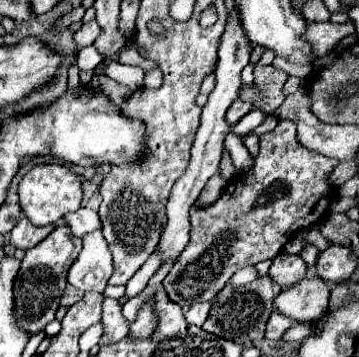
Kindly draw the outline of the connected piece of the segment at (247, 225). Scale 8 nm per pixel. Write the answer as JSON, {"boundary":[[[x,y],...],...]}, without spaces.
{"boundary":[[[282,119],[278,121],[276,129],[270,133],[264,133],[259,137],[259,152],[254,158],[254,163],[250,171],[238,173],[237,177],[230,179],[222,197],[208,205],[202,207],[198,203],[192,205],[190,209],[190,219],[192,219],[192,231],[190,231],[190,243],[182,251],[180,259],[172,265],[170,273],[164,279],[164,289],[166,295],[180,307],[192,307],[202,301],[210,301],[216,297],[220,289],[228,283],[228,279],[242,267],[246,265],[256,265],[264,259],[274,259],[280,249],[286,245],[286,241],[300,229],[316,225],[330,207],[330,201],[334,197],[334,189],[328,183],[330,173],[338,165],[334,159],[326,159],[314,151],[308,151],[300,147],[296,139],[296,123]]]}

